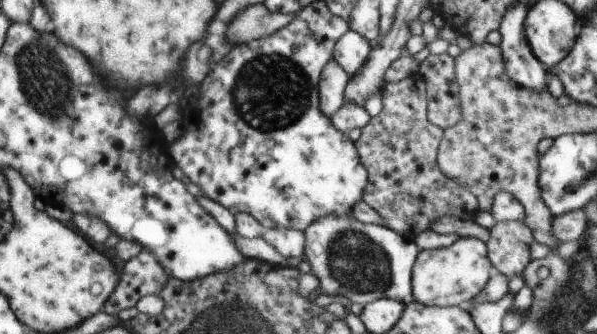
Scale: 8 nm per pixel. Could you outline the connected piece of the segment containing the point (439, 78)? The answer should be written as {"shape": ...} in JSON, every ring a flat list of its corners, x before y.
{"shape":[[447,53,429,55,420,64,429,95,429,121,443,131,453,128,462,119,460,88,456,81,454,59]]}

